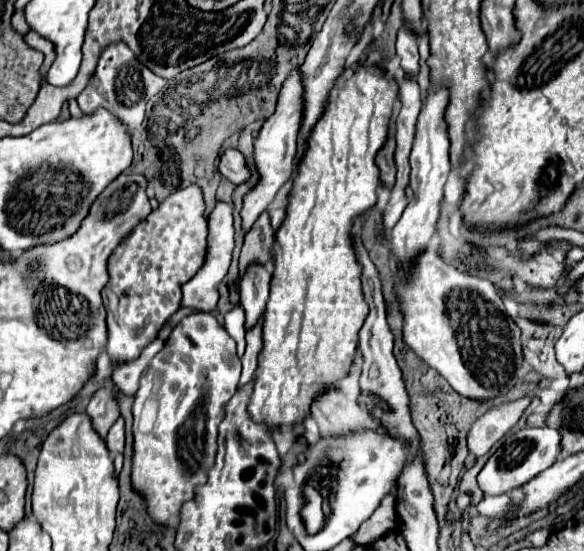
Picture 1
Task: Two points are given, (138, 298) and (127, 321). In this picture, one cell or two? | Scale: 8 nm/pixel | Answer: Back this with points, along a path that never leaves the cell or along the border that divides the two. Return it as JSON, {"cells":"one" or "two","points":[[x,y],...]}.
{"cells":"one","points":[[131,310]]}

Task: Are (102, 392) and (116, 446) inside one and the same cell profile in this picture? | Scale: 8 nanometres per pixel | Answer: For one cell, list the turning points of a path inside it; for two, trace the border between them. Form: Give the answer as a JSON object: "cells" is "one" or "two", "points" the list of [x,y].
{"cells":"two","points":[[106,438],[109,429],[111,429],[111,427],[115,424],[115,421],[117,421],[117,419],[120,417]]}

